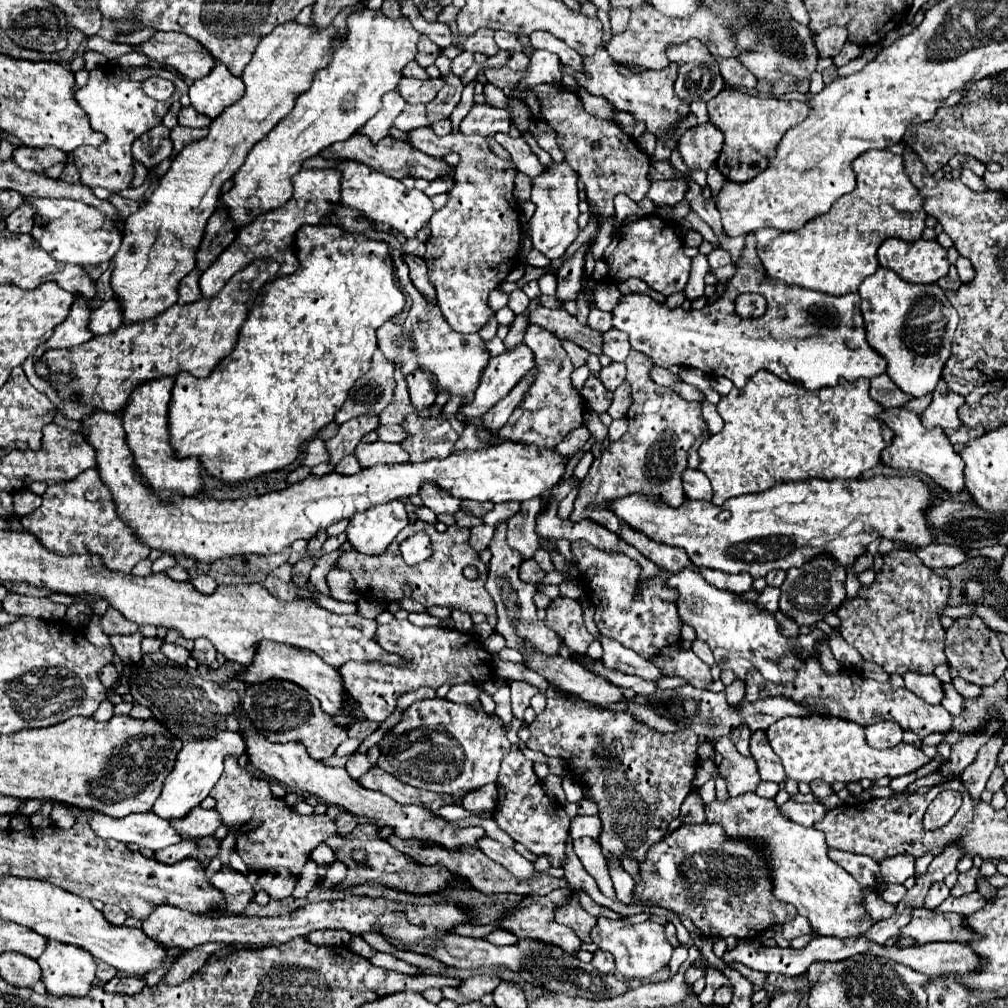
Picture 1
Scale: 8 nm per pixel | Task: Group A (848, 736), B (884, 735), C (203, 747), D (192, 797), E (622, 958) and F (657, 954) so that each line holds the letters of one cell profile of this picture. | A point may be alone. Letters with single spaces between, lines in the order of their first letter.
A
B
C D
E F

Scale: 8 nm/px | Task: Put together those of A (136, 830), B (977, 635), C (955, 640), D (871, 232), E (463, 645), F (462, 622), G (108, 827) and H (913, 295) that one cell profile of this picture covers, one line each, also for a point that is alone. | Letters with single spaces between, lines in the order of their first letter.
A G
B C
D
E
F
H

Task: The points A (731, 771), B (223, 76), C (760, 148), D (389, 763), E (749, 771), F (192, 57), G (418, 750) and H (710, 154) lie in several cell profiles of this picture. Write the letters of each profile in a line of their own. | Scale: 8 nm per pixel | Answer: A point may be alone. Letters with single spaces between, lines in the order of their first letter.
A E
B
C
D G
F
H

